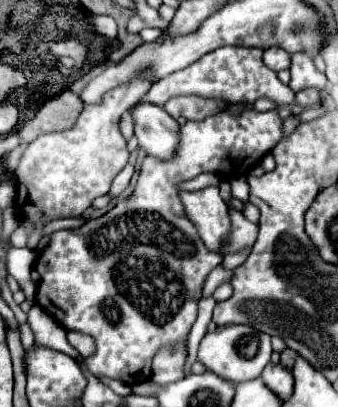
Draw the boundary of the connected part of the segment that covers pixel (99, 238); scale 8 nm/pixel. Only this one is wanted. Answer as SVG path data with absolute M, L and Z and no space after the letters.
M245 102L243 106L245 110L239 114L223 110L203 122L187 122L181 126L181 142L173 160L161 162L147 156L137 186L129 198L117 202L115 208L101 218L87 220L81 228L53 232L51 244L39 252L35 270L41 280L35 302L65 330L77 330L95 338L97 352L83 360L91 374L115 378L129 386L141 384L151 378L151 360L159 348L187 340L197 318L197 302L201 300L203 282L213 266L213 254L205 248L191 220L187 220L183 202L179 200L179 184L201 172L215 172L221 178L231 178L227 174L247 174L283 138L283 120L277 110L255 112L253 104Z

